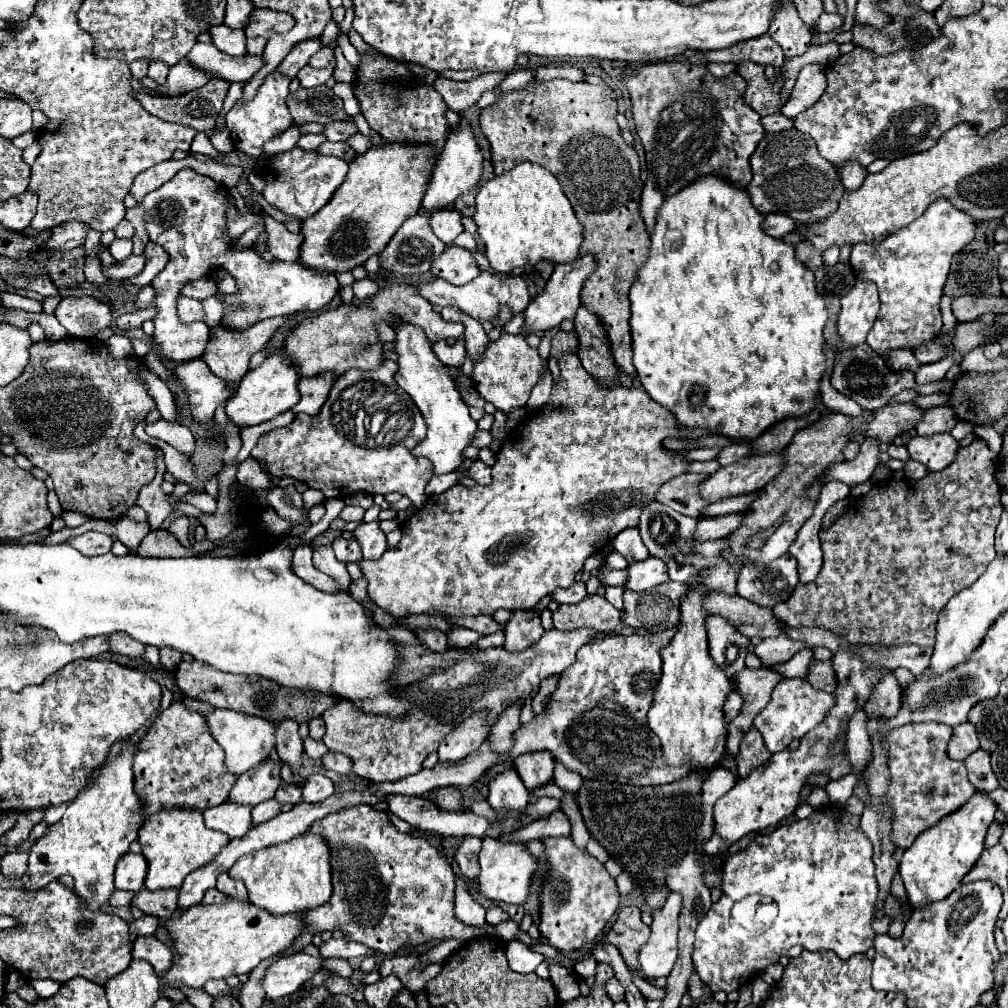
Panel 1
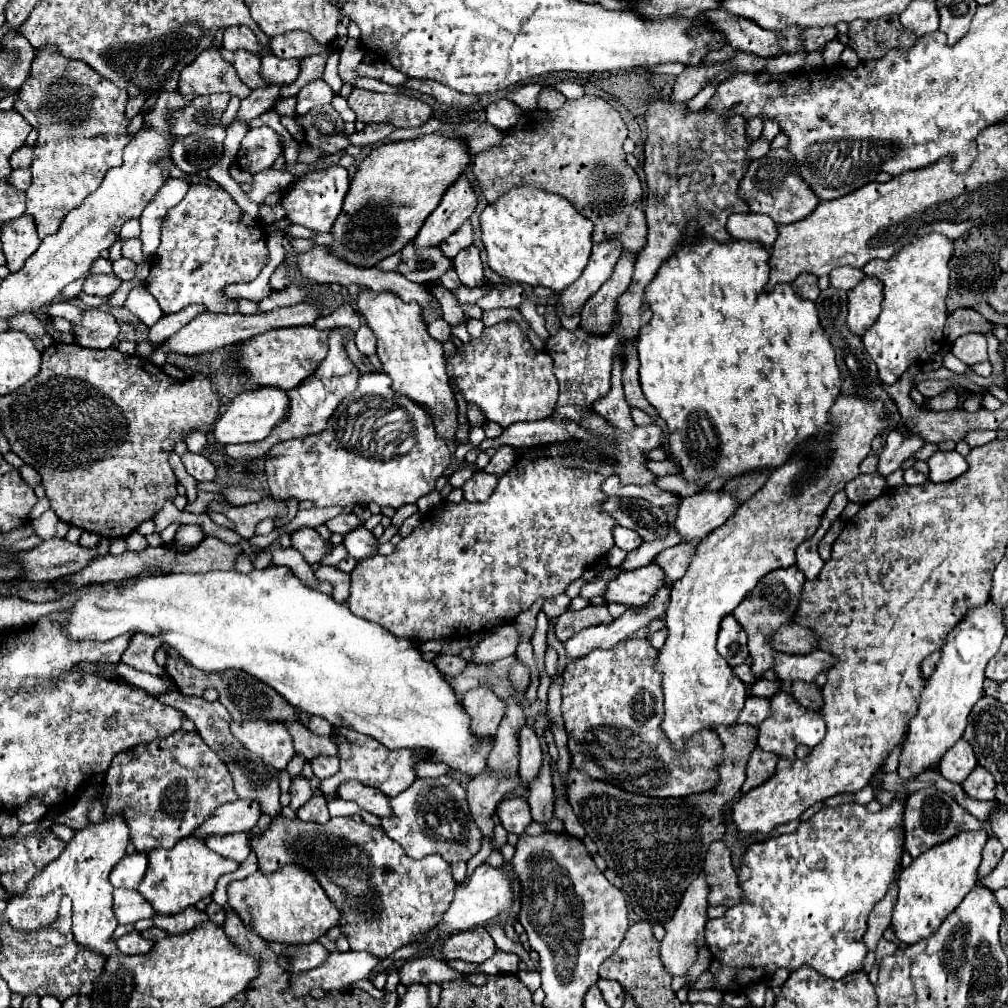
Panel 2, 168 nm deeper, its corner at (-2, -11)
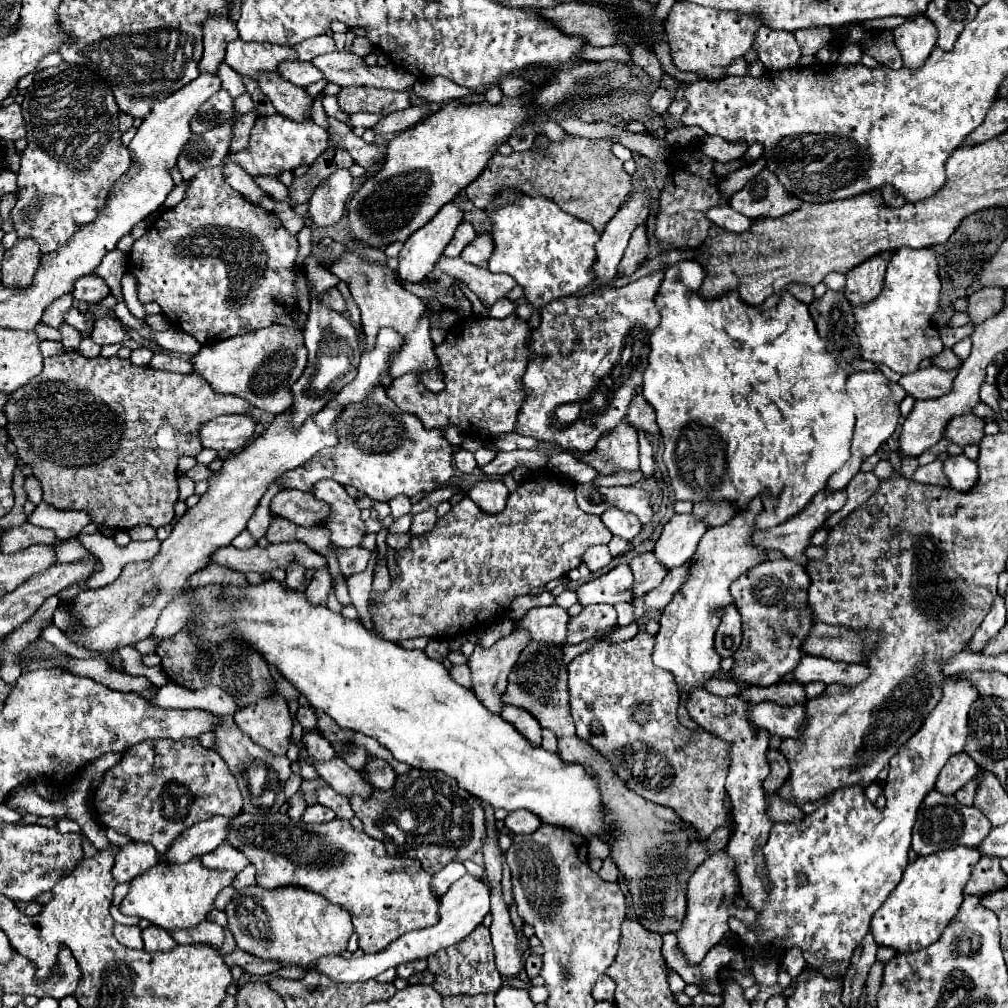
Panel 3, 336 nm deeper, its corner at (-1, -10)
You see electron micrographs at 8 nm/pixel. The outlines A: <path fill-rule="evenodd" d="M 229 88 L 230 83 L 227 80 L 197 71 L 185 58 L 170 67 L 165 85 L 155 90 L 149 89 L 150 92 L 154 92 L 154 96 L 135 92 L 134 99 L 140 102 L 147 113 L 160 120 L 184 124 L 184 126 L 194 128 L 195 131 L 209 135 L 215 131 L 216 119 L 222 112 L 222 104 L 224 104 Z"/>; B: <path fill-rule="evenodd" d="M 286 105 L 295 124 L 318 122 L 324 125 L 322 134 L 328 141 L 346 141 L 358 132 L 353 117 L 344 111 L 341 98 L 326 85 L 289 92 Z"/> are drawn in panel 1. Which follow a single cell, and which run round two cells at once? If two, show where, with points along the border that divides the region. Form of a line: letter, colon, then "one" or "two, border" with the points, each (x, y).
A: two, border (212, 76), (200, 87), (178, 95), (154, 96)
B: two, border (353, 123), (333, 120), (324, 125)

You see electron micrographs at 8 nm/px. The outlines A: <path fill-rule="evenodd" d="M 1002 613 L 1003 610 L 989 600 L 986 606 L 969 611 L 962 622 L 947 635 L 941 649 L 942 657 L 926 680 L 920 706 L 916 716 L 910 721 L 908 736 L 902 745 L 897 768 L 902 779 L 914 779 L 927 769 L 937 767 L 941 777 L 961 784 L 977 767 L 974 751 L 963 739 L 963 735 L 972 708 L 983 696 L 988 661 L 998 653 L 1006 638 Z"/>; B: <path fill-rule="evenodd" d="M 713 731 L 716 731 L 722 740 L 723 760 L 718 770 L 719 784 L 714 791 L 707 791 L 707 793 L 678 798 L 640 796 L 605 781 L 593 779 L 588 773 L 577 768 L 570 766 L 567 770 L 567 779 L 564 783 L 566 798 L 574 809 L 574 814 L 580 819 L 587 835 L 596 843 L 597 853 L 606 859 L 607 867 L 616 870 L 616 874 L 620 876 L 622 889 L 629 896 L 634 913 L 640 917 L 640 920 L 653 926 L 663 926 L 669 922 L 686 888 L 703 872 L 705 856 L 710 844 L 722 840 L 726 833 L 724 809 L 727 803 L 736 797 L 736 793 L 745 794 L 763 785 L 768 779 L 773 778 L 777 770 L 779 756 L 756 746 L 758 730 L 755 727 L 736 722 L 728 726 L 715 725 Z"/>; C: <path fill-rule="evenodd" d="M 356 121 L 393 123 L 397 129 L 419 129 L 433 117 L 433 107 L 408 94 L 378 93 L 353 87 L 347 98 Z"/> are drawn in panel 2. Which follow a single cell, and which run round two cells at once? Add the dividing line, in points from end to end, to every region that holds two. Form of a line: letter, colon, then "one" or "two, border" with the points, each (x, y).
A: two, border (962, 738), (941, 757), (937, 767)
B: two, border (756, 747), (748, 755), (744, 768), (745, 779), (740, 787), (741, 791)
C: one

